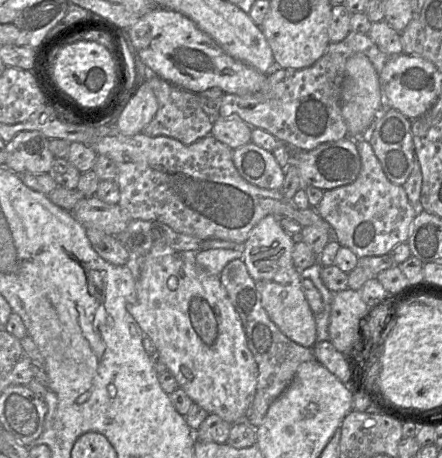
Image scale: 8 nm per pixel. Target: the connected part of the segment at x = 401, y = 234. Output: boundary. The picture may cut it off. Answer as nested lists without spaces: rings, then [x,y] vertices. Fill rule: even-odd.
[[[367,139],[357,140],[356,143],[361,160],[361,169],[356,180],[348,185],[325,190],[317,207],[311,208],[315,208],[316,212],[330,224],[332,238],[335,238],[341,246],[349,248],[358,258],[389,254],[395,246],[408,241],[412,222],[420,209],[410,204],[402,186],[389,181]]]

